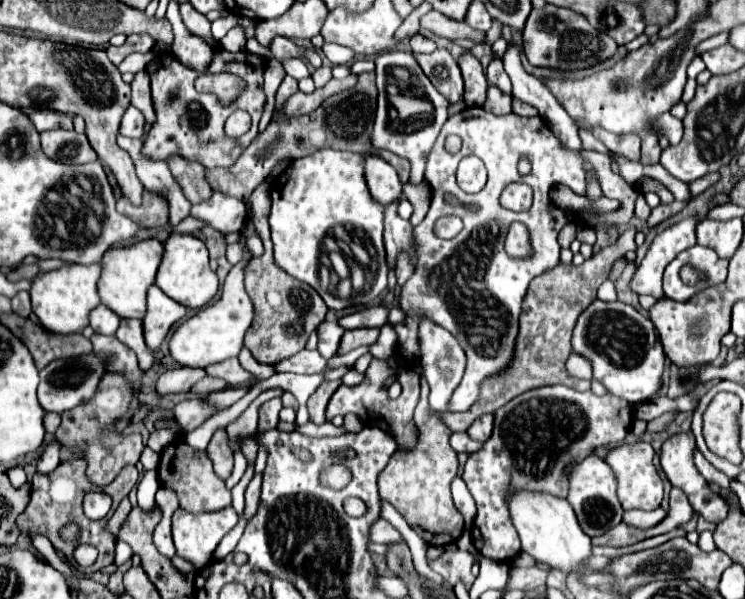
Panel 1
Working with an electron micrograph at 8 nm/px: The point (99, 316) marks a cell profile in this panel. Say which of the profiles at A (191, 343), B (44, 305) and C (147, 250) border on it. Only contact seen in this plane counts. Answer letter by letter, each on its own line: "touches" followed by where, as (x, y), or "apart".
A: apart
B: touches (89, 313)
C: touches (112, 309)

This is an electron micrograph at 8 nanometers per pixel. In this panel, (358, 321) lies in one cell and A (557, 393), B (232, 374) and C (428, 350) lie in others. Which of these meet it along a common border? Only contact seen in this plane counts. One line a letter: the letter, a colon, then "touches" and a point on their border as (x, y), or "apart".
A: apart
B: apart
C: apart

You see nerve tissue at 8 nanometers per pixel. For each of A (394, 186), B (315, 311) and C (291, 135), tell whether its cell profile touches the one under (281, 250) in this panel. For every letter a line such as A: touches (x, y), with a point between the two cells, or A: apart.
A: touches (367, 185)
B: touches (279, 266)
C: touches (329, 148)

